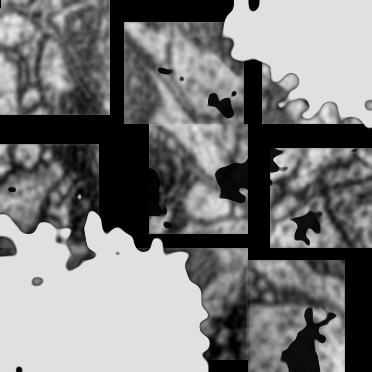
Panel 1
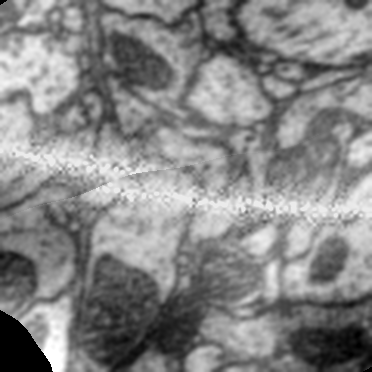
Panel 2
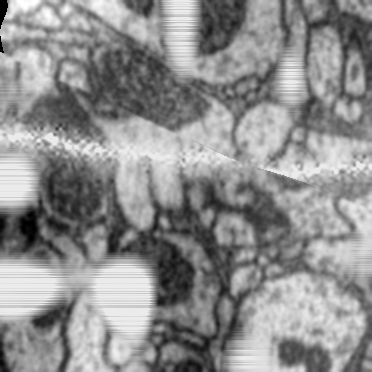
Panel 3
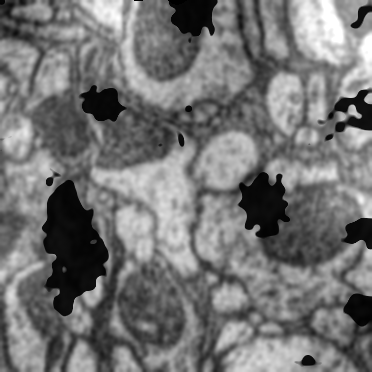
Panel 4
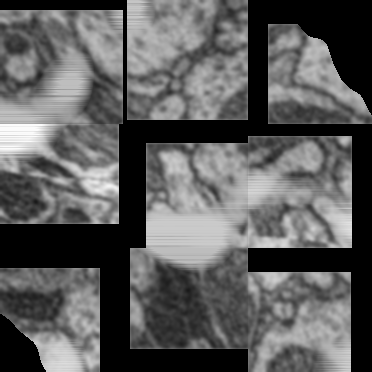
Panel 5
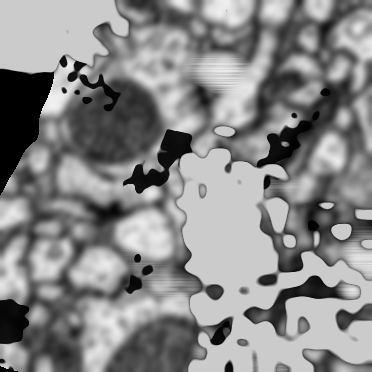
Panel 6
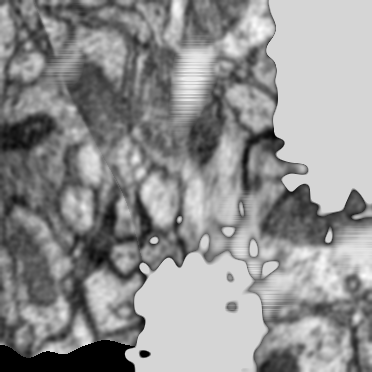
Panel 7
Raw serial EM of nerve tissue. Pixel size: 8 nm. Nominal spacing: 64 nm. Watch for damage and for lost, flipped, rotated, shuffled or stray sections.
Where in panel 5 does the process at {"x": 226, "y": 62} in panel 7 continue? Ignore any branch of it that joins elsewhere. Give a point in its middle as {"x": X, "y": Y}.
{"x": 285, "y": 310}

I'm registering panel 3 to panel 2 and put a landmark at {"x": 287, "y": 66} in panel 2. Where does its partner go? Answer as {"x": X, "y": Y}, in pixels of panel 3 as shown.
{"x": 254, "y": 276}

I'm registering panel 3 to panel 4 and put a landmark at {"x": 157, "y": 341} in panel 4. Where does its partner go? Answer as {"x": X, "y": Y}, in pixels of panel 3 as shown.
{"x": 161, "y": 292}

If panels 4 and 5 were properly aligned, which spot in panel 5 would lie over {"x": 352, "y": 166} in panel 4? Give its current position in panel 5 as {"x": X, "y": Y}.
{"x": 324, "y": 144}

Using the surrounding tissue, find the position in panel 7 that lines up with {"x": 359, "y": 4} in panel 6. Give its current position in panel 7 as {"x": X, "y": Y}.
{"x": 127, "y": 330}

